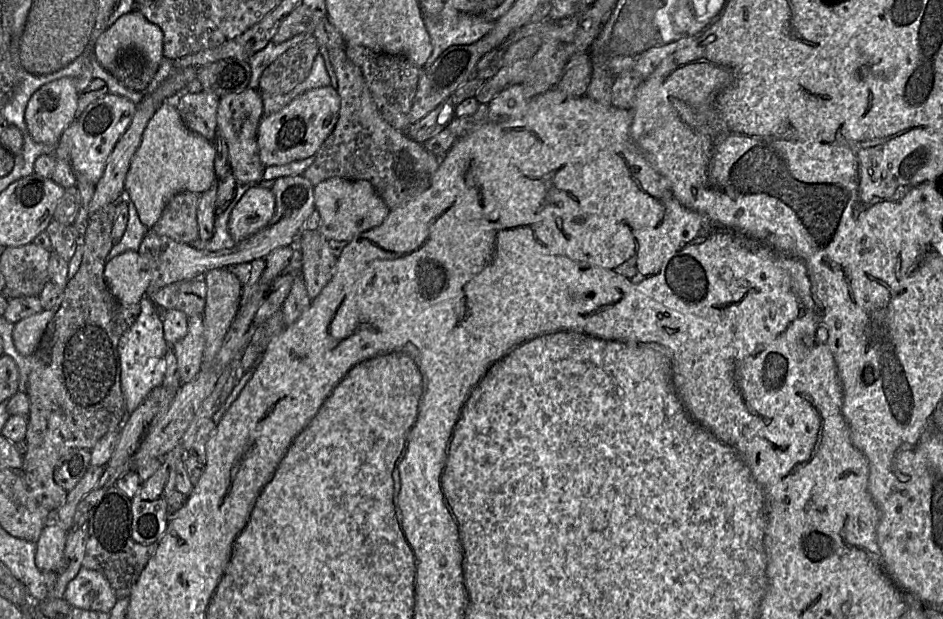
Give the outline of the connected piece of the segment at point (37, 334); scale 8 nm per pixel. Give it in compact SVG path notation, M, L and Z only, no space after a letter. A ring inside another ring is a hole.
M43 309L14 325L13 343L23 356L31 356L36 351L42 335L54 316L54 310Z

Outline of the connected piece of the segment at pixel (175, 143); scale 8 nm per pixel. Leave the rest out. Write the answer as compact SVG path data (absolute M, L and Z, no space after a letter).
M177 97L165 100L151 118L125 178L126 200L134 204L140 221L148 229L153 228L174 195L182 191L202 193L218 180L213 142L186 127L176 103Z

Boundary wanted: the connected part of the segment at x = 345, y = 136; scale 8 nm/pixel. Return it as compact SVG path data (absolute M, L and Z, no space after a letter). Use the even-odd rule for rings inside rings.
M343 48L328 50L328 56L337 78L337 91L341 104L337 123L316 153L314 162L303 176L316 186L332 177L369 181L390 209L395 209L424 192L431 184L441 158L428 152L424 146L394 129L381 116L361 69L347 57Z

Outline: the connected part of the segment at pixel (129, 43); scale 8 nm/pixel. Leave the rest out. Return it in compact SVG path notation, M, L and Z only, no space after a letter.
M137 10L120 17L112 26L108 27L98 38L95 45L95 58L107 70L116 69L117 57L120 53L132 51L142 59L142 74L140 82L150 83L157 73L162 60L164 35L161 28L150 22Z

